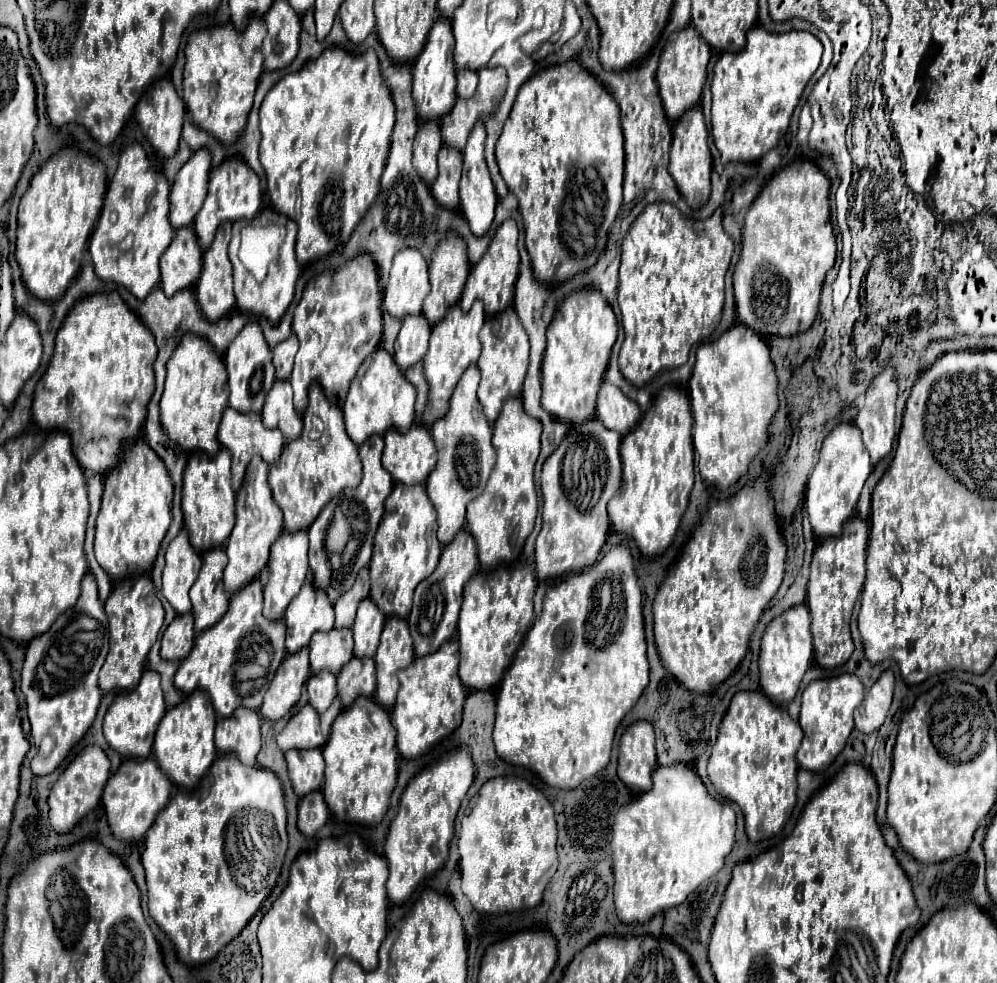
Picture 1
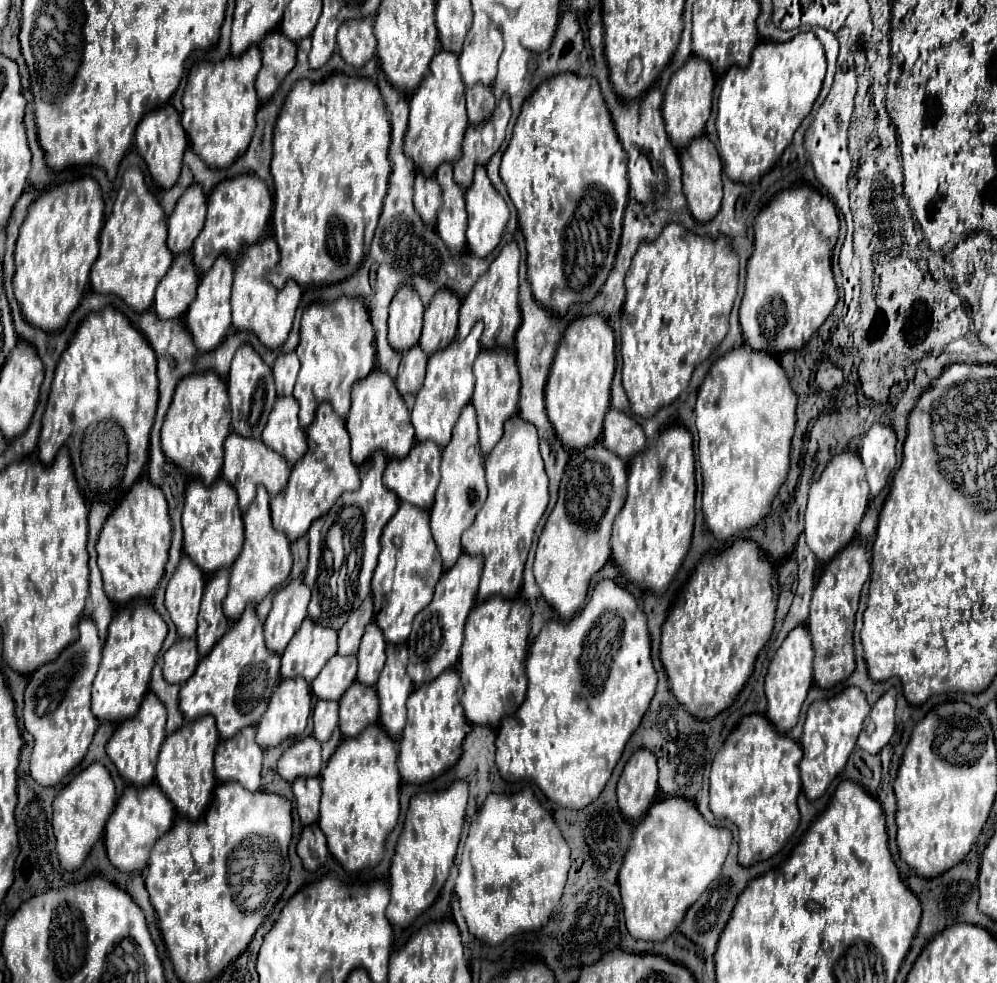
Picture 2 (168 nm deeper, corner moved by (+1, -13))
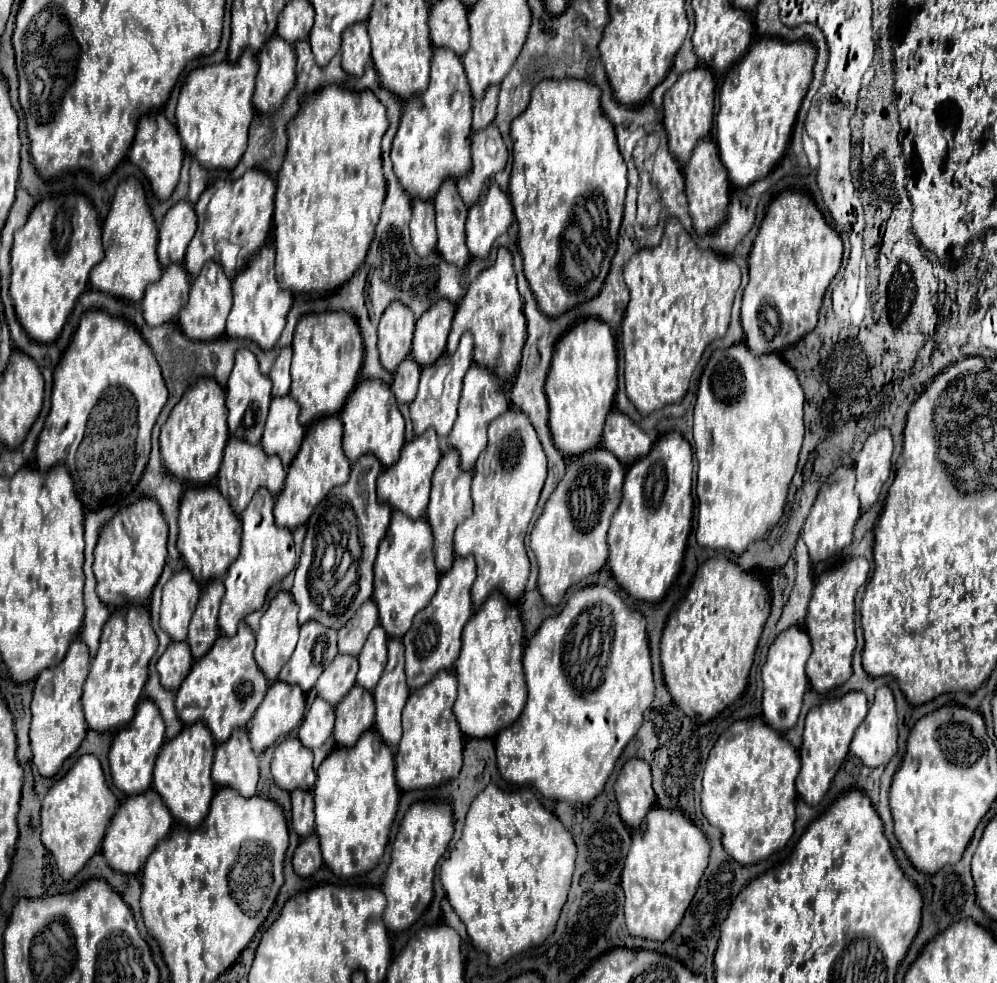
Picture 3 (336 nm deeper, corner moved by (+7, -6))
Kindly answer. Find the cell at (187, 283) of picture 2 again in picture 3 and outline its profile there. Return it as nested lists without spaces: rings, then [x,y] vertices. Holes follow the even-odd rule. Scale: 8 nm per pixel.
[[[170,264],[164,268],[162,278],[156,284],[148,284],[142,310],[148,324],[164,324],[172,322],[180,308],[188,302],[190,292],[190,276],[182,264]]]

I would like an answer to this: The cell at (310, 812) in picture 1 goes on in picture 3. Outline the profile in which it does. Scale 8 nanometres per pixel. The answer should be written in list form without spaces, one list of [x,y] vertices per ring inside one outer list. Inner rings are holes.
[[[316,834],[302,838],[300,846],[294,852],[294,870],[298,876],[312,876],[320,864],[322,864],[322,856],[320,856],[320,844]]]

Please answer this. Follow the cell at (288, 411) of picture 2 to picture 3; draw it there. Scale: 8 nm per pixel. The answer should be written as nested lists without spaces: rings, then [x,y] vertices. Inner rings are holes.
[[[292,396],[272,398],[270,412],[264,424],[264,434],[260,440],[264,452],[280,456],[286,468],[296,458],[304,440],[304,428],[298,422],[298,412],[300,406],[296,400],[292,400]]]

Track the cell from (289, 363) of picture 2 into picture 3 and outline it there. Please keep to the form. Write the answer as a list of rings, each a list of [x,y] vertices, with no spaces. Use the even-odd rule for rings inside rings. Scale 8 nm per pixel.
[[[282,348],[272,370],[270,370],[270,380],[272,380],[272,396],[284,396],[290,390],[290,362],[292,362],[292,348]]]

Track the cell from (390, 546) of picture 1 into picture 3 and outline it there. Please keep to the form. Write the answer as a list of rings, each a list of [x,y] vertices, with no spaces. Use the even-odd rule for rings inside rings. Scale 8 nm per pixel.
[[[400,510],[392,512],[392,524],[384,540],[380,542],[376,568],[374,568],[374,592],[372,598],[380,612],[380,626],[390,638],[402,638],[416,612],[428,604],[434,596],[438,584],[436,564],[432,560],[432,530],[426,524],[426,518],[412,520]],[[425,561],[424,564],[420,564]]]

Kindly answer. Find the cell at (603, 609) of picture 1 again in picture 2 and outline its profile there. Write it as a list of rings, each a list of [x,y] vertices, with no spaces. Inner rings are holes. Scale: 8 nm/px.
[[[604,579],[600,581],[588,595],[586,603],[582,605],[582,609],[570,619],[570,621],[562,621],[558,623],[558,629],[542,629],[540,635],[534,639],[532,647],[530,647],[530,655],[526,659],[526,675],[528,675],[528,693],[526,693],[526,701],[522,703],[522,707],[518,709],[516,715],[506,717],[500,727],[498,727],[498,737],[496,737],[496,765],[502,773],[502,777],[506,781],[520,781],[520,779],[530,779],[534,781],[540,791],[554,801],[560,807],[566,809],[582,809],[586,805],[590,805],[594,799],[598,799],[598,795],[602,793],[602,789],[606,787],[628,739],[632,737],[632,733],[640,727],[642,717],[646,715],[650,701],[654,697],[656,691],[656,671],[652,665],[652,657],[650,657],[650,635],[648,635],[648,623],[646,623],[646,615],[644,611],[636,605],[636,599],[632,597],[632,593],[628,593],[624,587]]]

